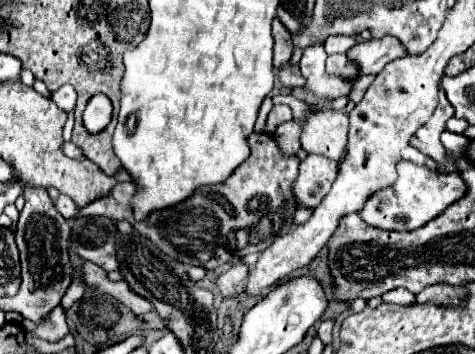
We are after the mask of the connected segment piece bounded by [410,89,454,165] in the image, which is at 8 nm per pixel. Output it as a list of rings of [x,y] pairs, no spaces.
[[[440,89],[440,95],[438,95],[438,105],[436,105],[436,111],[432,113],[432,117],[412,135],[412,141],[410,145],[418,147],[422,153],[426,153],[428,157],[432,157],[438,165],[444,165],[448,161],[448,155],[446,155],[446,149],[444,145],[440,143],[440,133],[446,129],[446,121],[454,115],[454,109],[452,105],[448,103],[446,99],[446,93],[444,89]]]

